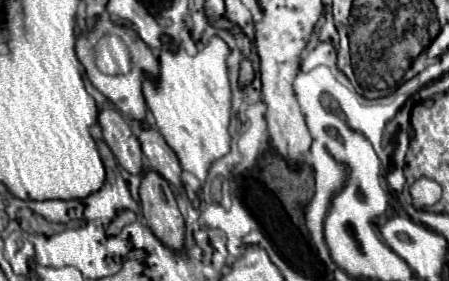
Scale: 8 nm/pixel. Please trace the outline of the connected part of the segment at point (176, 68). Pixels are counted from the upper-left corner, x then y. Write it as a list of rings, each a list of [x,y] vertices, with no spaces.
[[[214,36],[194,58],[188,56],[182,50],[178,54],[170,50],[160,52],[160,80],[152,82],[148,76],[144,80],[144,98],[148,104],[148,110],[154,116],[157,130],[166,144],[176,152],[182,170],[194,174],[200,182],[206,180],[206,174],[212,166],[212,162],[220,160],[230,150],[230,134],[228,134],[228,122],[230,122],[230,80],[228,80],[228,56],[230,48],[228,44]]]

